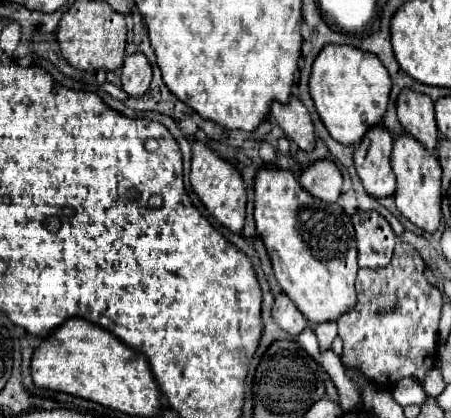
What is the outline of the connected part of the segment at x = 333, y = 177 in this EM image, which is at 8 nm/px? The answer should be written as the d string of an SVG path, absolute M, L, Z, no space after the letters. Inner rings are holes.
M331 159L315 161L313 165L309 165L299 175L299 181L301 181L303 189L307 189L313 197L319 197L321 201L335 203L341 197L343 175Z

